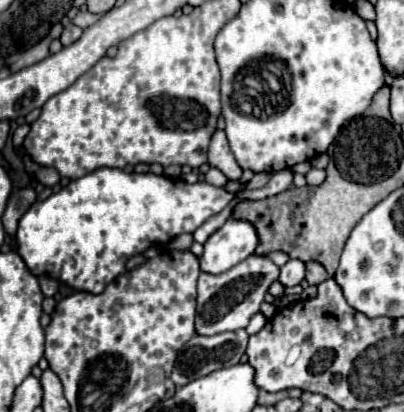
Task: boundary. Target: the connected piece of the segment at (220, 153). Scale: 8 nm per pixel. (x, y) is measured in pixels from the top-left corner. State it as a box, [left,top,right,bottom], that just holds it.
[208,130,242,180]

